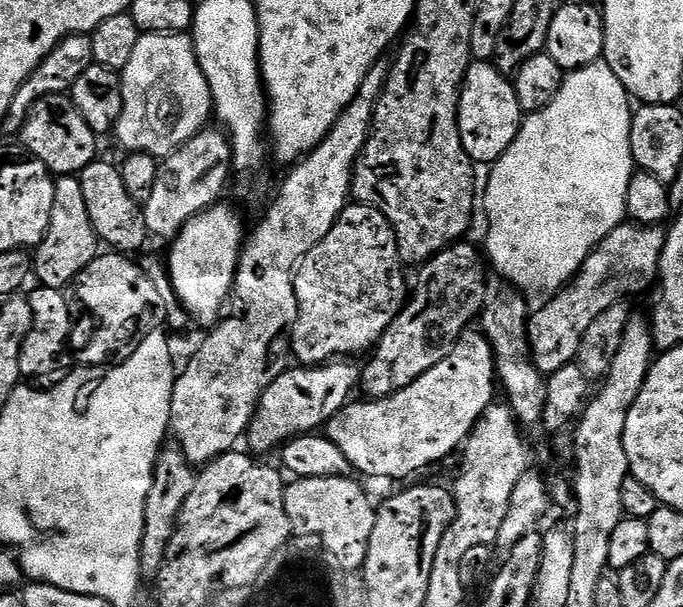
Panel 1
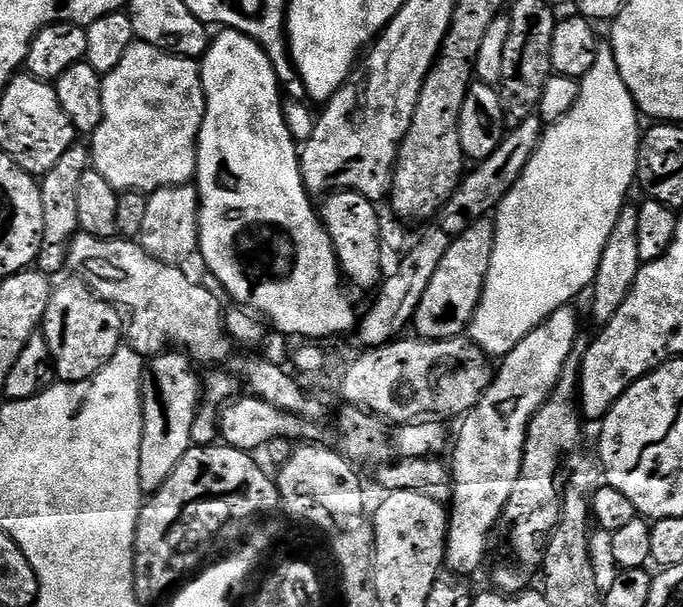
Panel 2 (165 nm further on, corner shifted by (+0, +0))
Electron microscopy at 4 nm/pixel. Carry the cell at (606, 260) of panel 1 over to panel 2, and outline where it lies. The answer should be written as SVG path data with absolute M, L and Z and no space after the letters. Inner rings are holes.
M569 306L554 310L547 320L530 330L530 334L499 361L500 369L497 372L495 369L482 398L459 421L460 433L457 436L455 433L451 449L452 498L448 543L444 549L447 571L457 577L474 575L488 556L488 539L496 523L501 523L504 507L510 502L510 494L514 494L514 486L518 486L522 474L528 423L552 396L560 383L560 375L573 359L576 335L580 332L580 320L574 309Z

